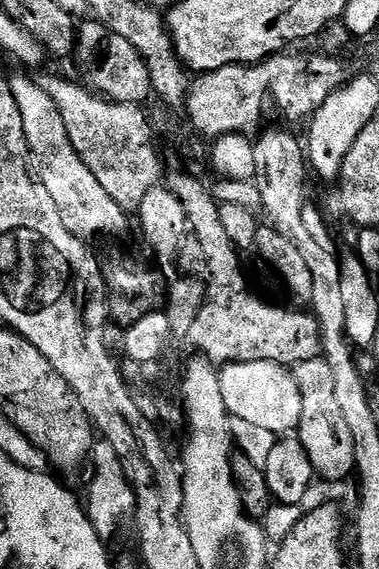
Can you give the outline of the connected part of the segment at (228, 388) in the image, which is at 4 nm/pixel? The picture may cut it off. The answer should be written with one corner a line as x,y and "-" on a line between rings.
271,361
226,363
218,373
220,392
230,415
252,423
276,436
296,431
302,418
302,398
292,373

